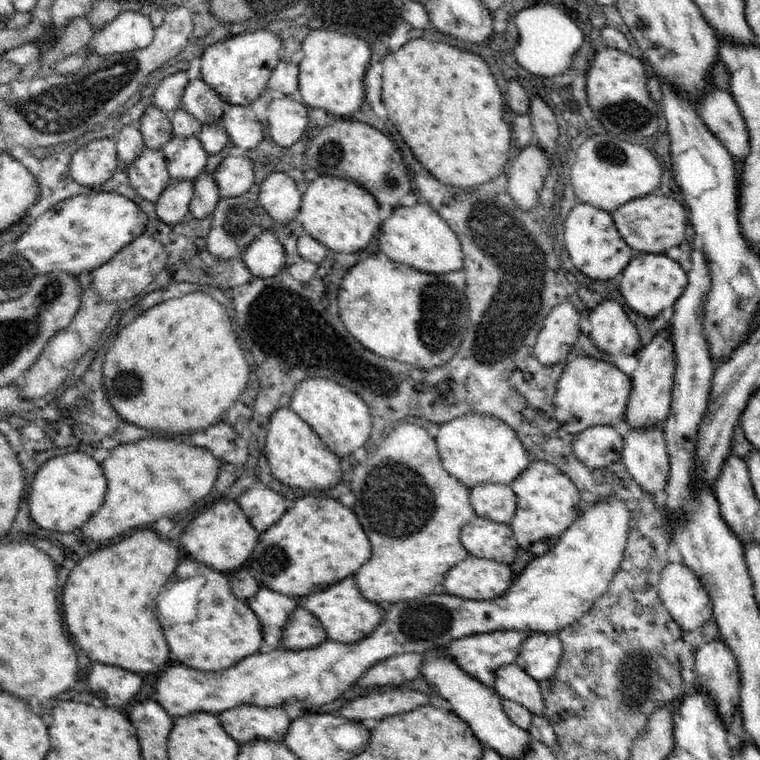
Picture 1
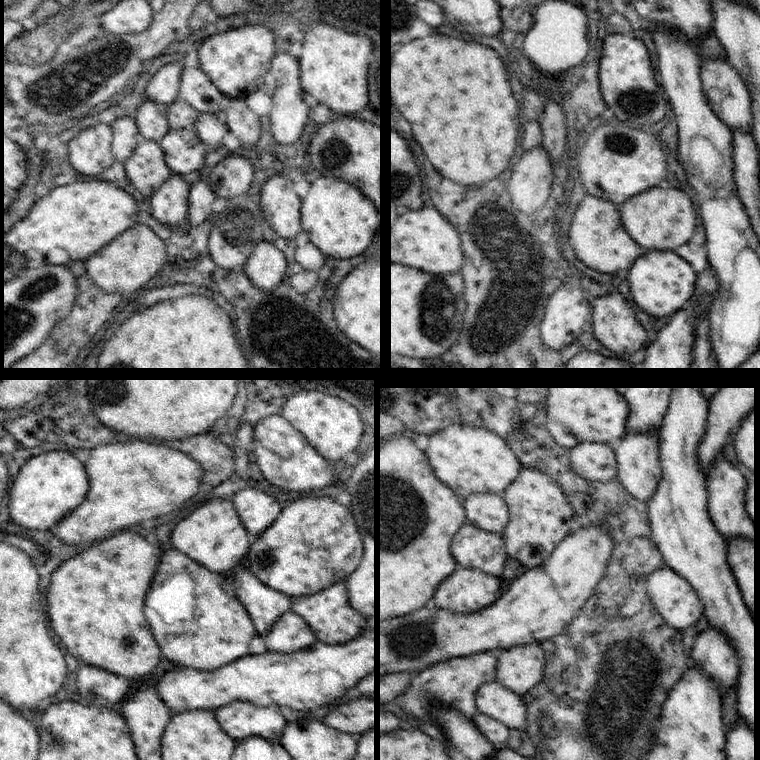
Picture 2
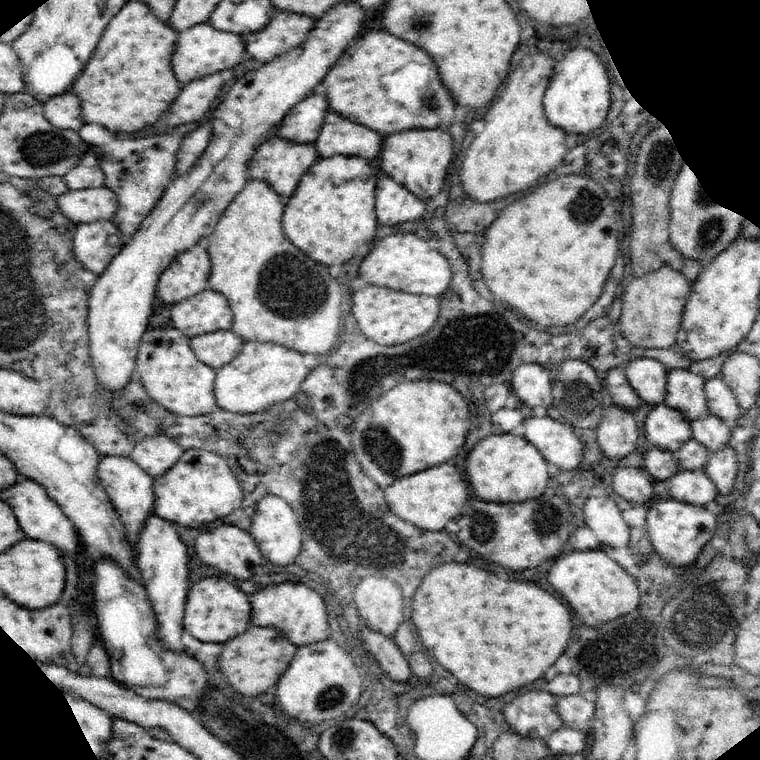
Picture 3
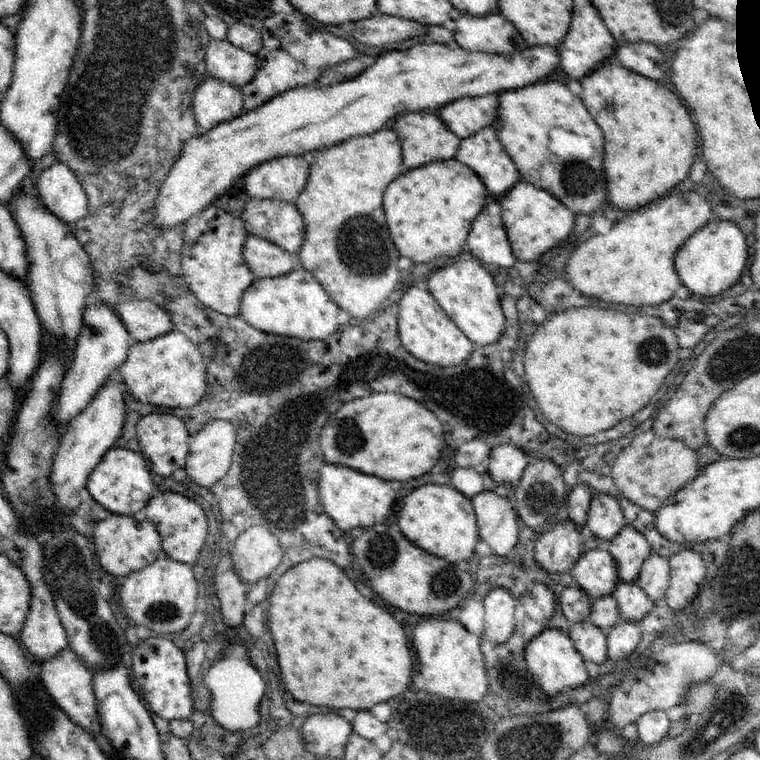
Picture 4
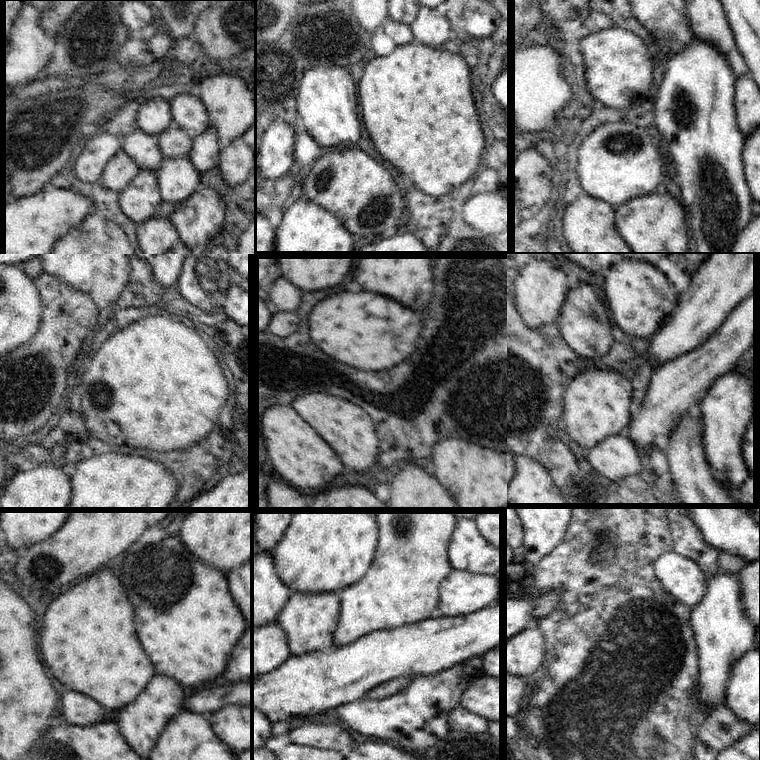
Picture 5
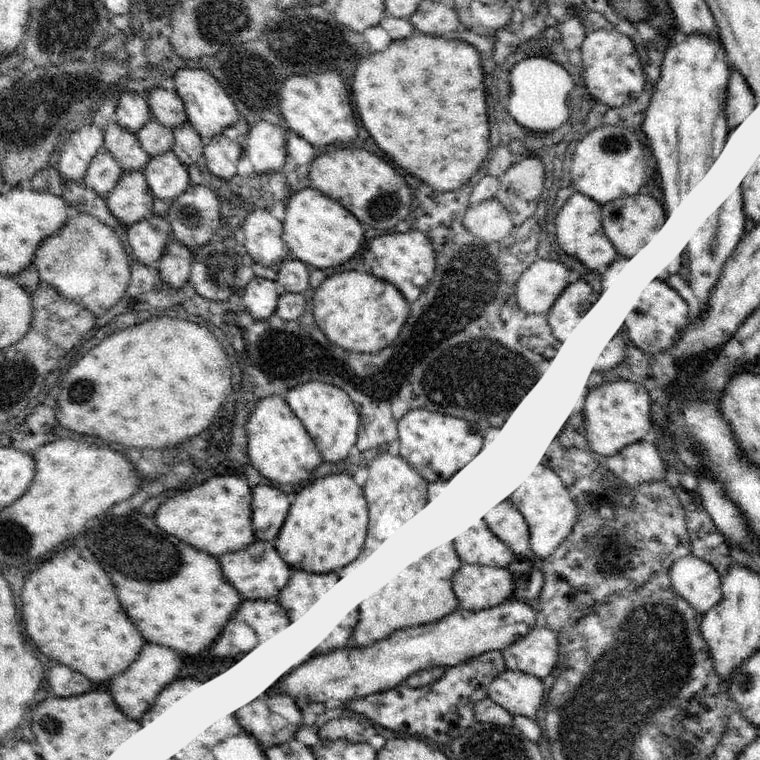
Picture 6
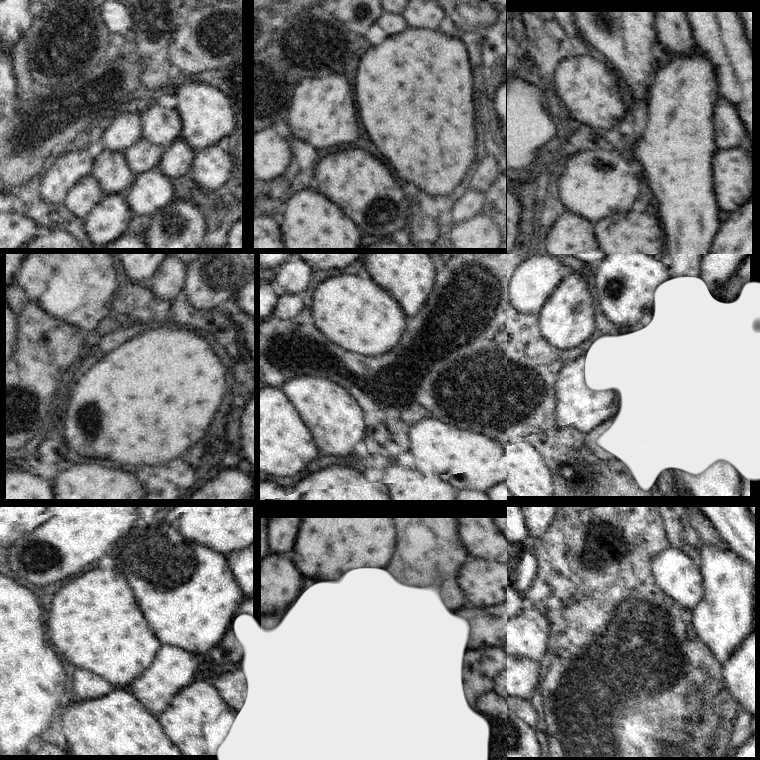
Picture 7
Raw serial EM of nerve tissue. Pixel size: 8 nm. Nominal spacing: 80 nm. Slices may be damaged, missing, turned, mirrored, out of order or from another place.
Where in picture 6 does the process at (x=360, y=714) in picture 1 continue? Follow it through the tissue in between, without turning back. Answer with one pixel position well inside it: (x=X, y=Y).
(x=339, y=729)

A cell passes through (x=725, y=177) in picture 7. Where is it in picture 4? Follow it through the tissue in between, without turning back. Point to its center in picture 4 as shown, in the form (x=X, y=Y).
(x=0, y=591)

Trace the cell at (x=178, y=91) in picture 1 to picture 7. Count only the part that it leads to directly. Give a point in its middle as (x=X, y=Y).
(x=126, y=130)

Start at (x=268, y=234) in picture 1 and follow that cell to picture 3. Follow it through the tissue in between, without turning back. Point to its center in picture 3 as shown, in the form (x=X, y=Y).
(x=530, y=384)

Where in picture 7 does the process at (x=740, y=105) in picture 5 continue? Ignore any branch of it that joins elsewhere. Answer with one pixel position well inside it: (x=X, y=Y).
(x=730, y=133)

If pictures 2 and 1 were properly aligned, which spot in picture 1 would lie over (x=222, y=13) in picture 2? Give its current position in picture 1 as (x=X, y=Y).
(x=221, y=29)

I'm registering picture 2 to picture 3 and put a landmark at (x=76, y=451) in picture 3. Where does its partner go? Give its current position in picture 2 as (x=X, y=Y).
(x=659, y=513)

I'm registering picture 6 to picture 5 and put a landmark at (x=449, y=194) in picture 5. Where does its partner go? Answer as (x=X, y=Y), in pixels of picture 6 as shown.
(x=457, y=191)

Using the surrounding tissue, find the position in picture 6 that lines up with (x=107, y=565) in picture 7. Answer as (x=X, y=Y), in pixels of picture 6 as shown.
(x=75, y=551)

